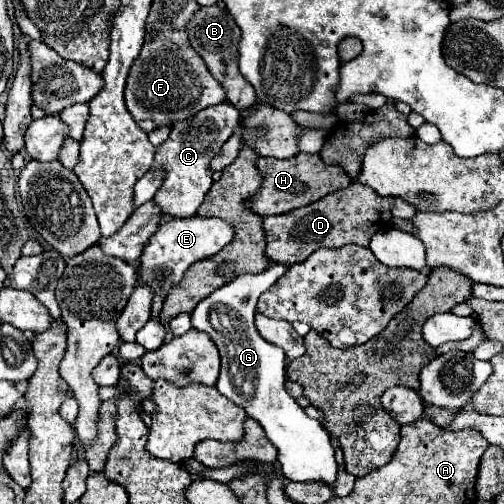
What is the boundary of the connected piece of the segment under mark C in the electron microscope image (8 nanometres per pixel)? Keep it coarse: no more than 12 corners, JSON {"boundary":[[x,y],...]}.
{"boundary":[[225,101],[175,123],[157,149],[153,197],[165,215],[197,213],[209,161],[241,117]]}

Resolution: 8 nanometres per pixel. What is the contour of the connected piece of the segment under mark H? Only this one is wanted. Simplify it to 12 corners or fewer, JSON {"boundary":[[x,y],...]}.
{"boundary":[[319,155],[259,157],[249,199],[281,215],[345,189],[351,179]]}

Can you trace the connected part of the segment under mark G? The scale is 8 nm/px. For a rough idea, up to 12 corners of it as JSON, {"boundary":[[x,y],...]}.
{"boundary":[[245,273],[191,311],[221,353],[217,391],[245,409],[291,481],[333,485],[321,423],[285,391],[283,349],[253,323],[285,273]]}

